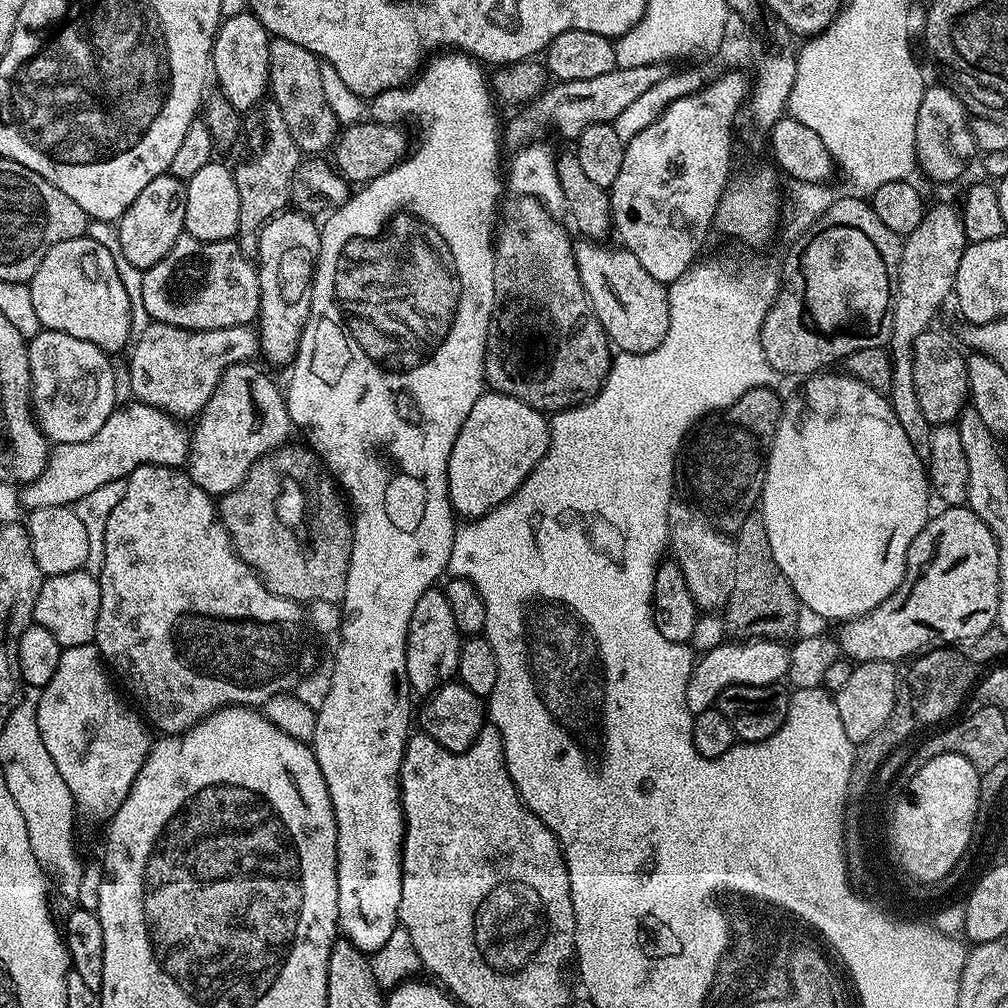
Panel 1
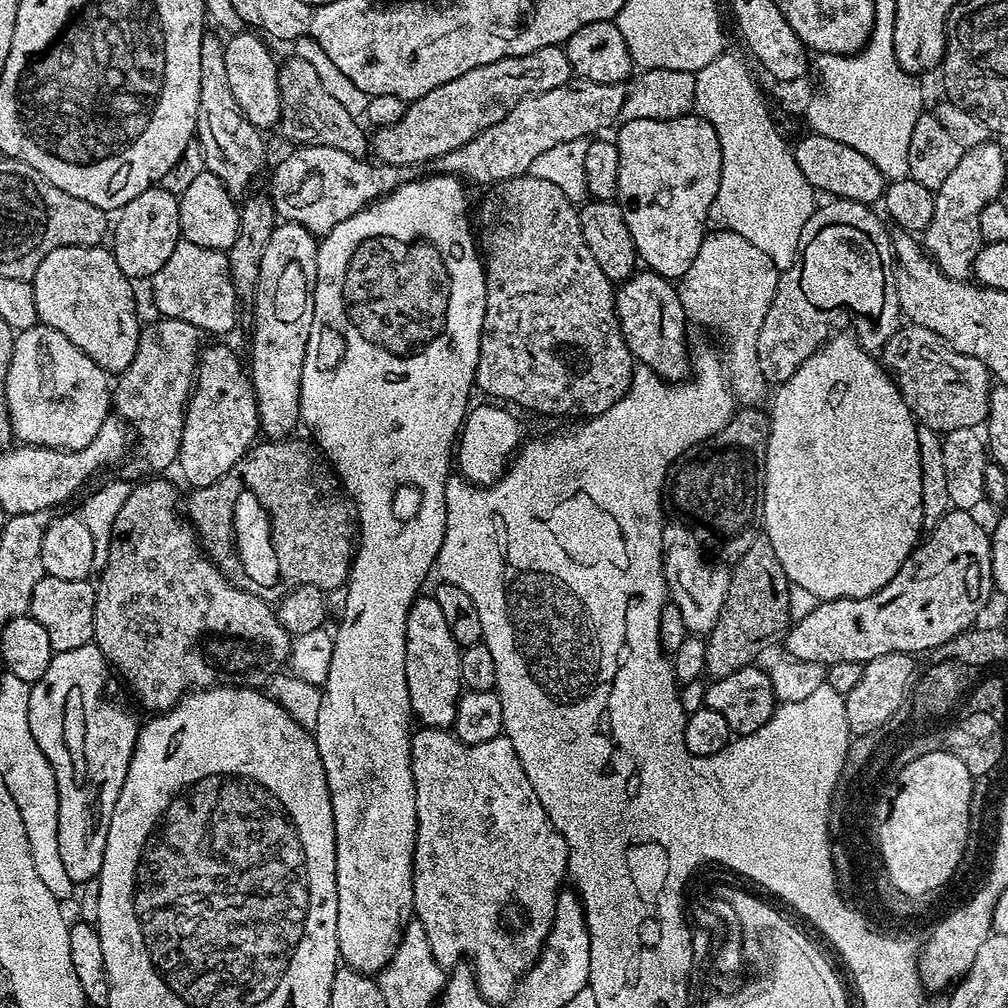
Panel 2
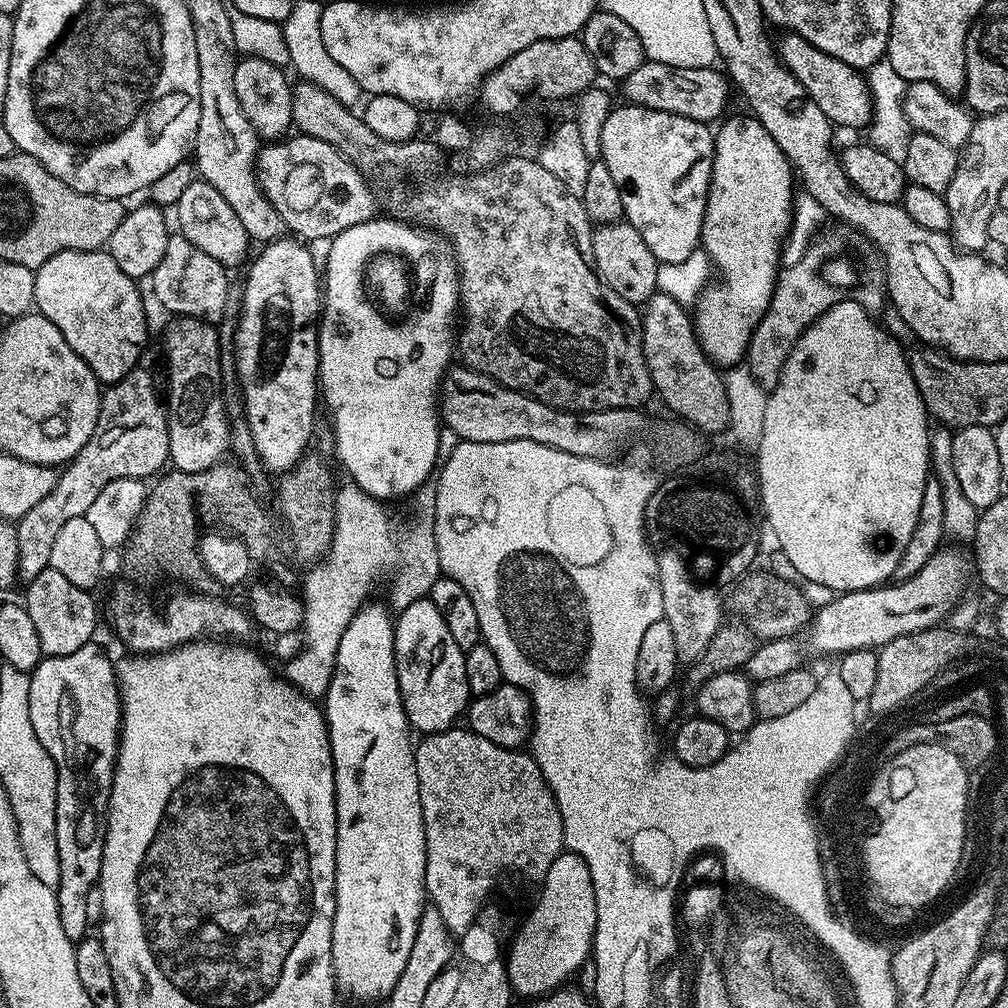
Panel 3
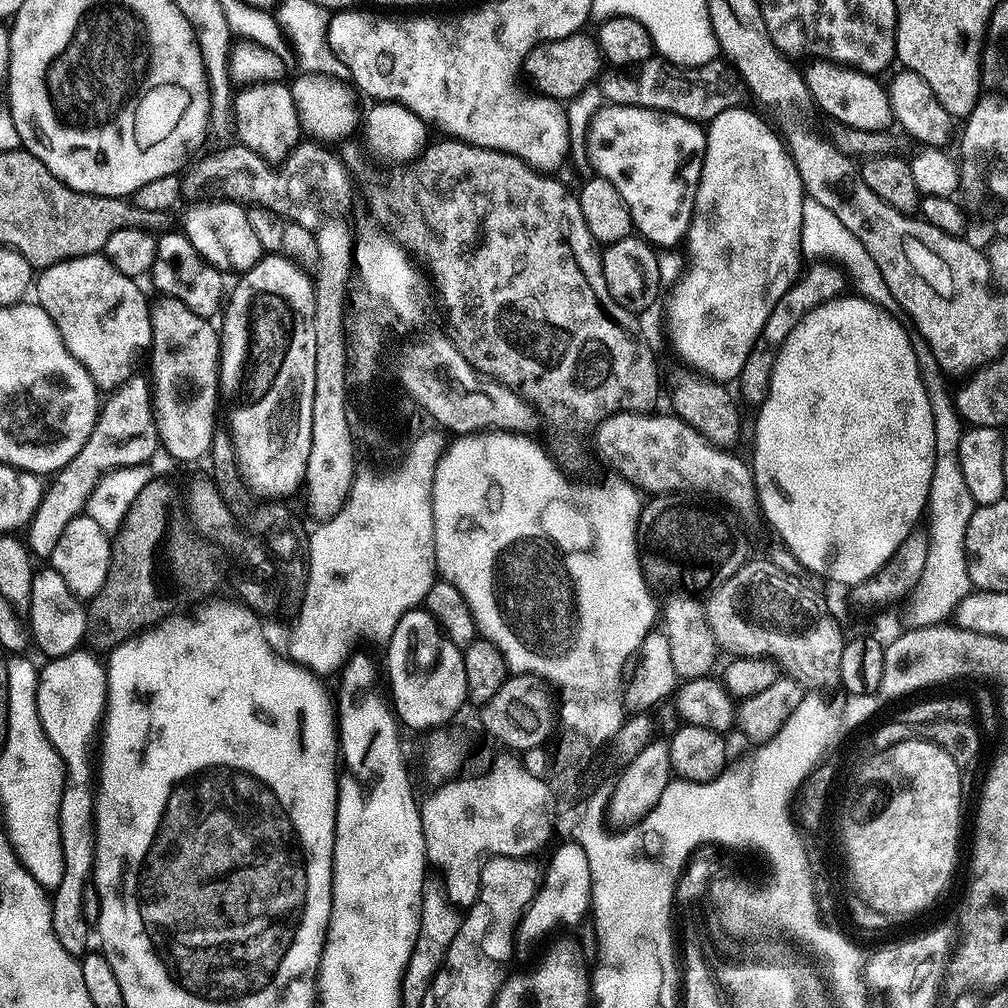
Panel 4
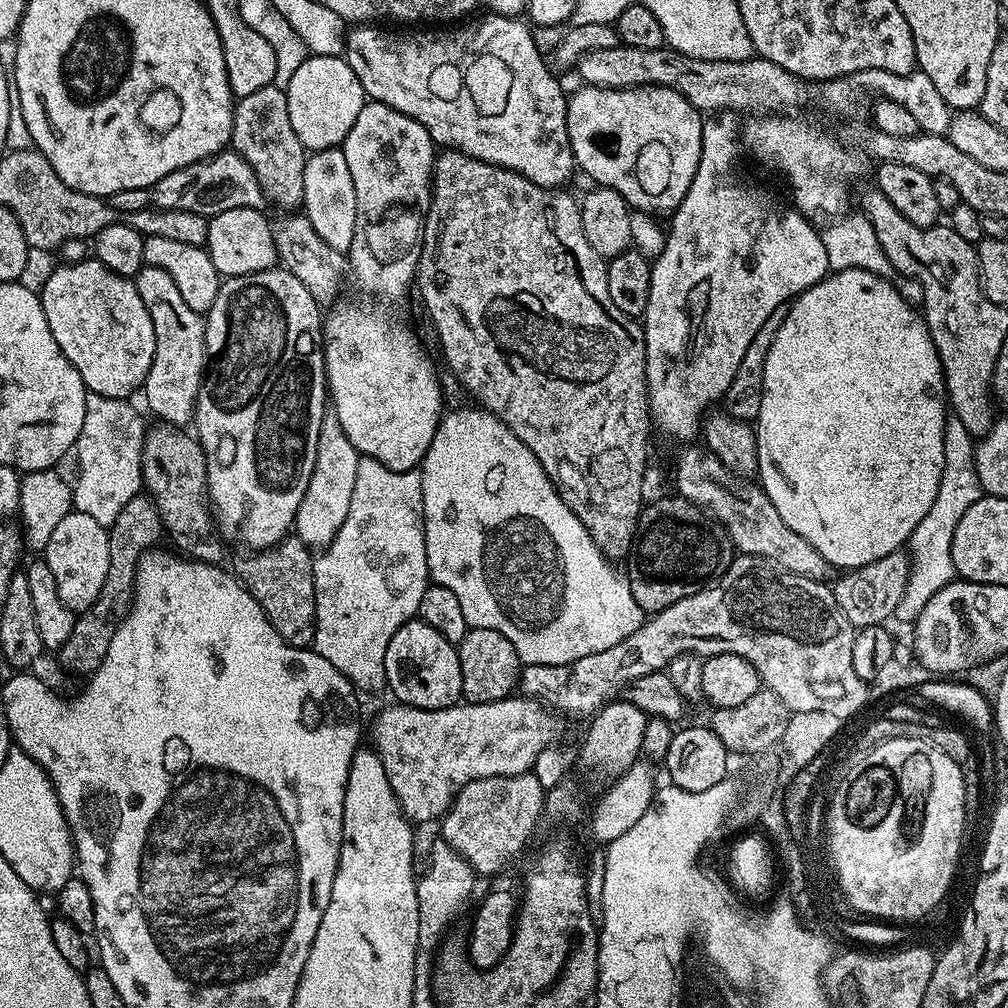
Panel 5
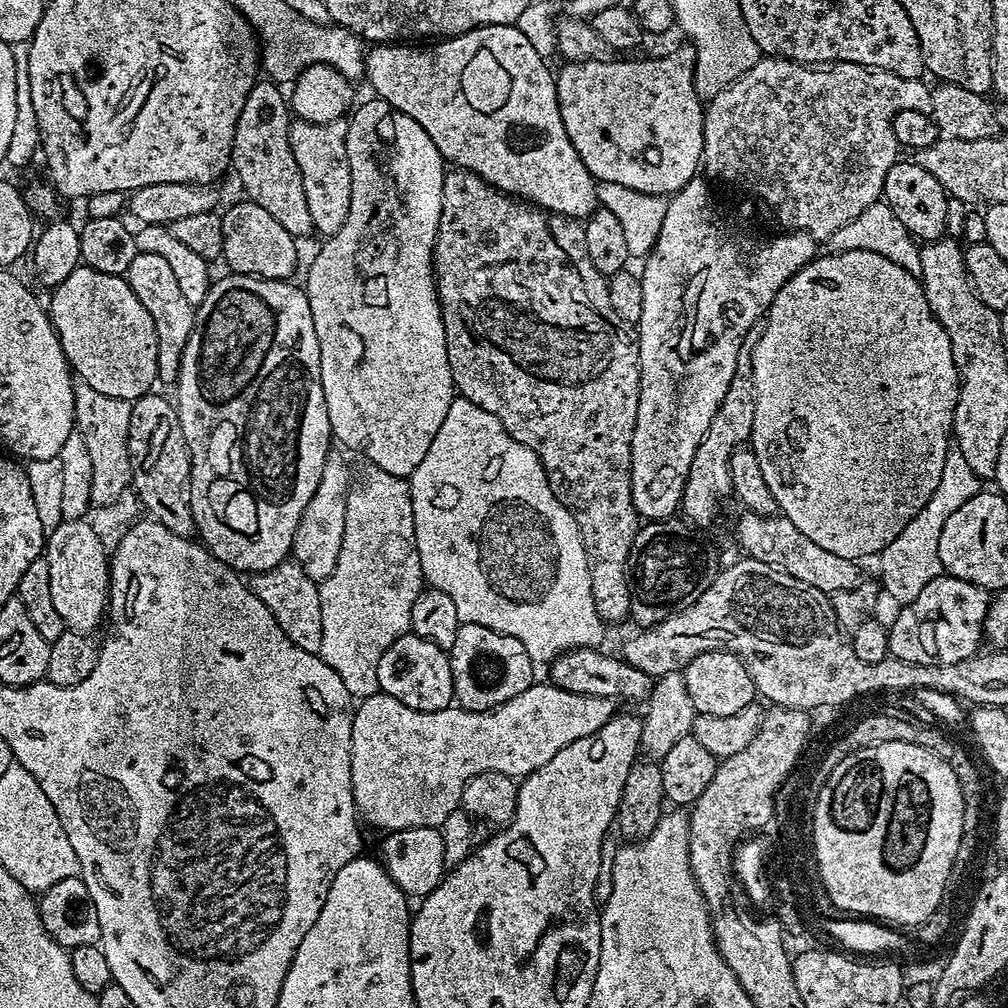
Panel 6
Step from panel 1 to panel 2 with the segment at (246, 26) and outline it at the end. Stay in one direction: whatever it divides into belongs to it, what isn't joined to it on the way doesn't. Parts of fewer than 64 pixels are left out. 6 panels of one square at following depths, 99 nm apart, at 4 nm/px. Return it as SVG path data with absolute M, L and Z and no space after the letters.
M240 30L227 37L226 50L226 78L230 81L230 91L234 94L234 102L238 102L238 110L250 121L255 128L267 130L275 129L280 122L280 95L278 94L278 60L272 57L270 49L264 45L265 39L252 30Z

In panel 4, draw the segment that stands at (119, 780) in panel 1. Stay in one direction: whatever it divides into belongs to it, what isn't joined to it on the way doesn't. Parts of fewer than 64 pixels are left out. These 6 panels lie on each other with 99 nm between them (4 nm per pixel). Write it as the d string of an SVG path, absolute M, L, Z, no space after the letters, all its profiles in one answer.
M77 650L57 656L47 661L48 665L38 672L36 686L36 709L38 718L44 727L46 738L58 750L64 760L64 793L60 807L60 837L62 838L62 882L51 893L52 902L52 933L57 936L58 943L66 950L66 954L80 958L89 951L88 932L90 926L82 914L82 890L89 887L92 880L92 863L96 853L96 828L94 825L94 788L92 785L92 769L90 770L90 750L94 748L94 737L101 727L104 716L104 706L108 703L108 673L105 665L95 660L97 657L88 650Z

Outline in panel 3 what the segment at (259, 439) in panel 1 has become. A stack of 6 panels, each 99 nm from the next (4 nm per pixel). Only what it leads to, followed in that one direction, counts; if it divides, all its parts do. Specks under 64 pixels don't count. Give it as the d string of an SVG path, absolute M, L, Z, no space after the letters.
M185 316L176 318L171 321L173 324L169 326L168 333L164 336L164 356L168 359L168 396L166 392L166 407L168 409L168 429L170 430L170 450L168 451L168 459L171 467L177 472L194 472L204 471L208 467L213 467L220 461L225 459L228 447L228 430L229 421L227 412L224 409L223 385L220 380L220 333L209 321L195 320L193 316Z

